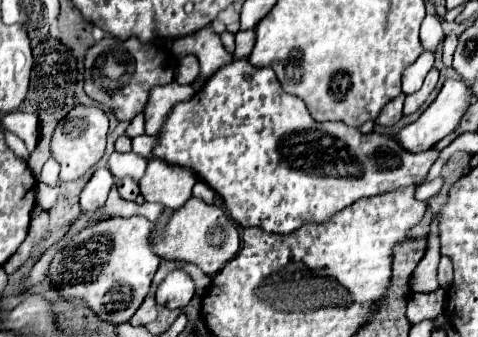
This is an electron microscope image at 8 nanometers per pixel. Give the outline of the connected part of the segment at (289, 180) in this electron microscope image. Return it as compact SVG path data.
M240 58L234 60L226 66L222 66L220 70L216 70L206 84L190 98L184 102L174 104L174 108L168 112L158 136L156 136L156 146L152 150L152 158L154 160L162 160L166 164L172 166L182 166L192 170L200 180L204 180L204 184L208 184L214 192L218 192L226 204L226 210L230 212L230 216L240 224L240 226L258 226L264 228L266 232L274 232L274 234L292 234L294 230L298 230L300 226L308 224L308 222L326 222L330 220L336 212L340 212L342 208L354 204L360 198L368 198L368 196L376 196L376 194L384 194L390 192L394 188L402 188L402 186L410 186L410 184L422 184L430 166L434 164L434 160L438 158L438 150L430 148L426 152L408 152L402 144L398 144L396 138L392 136L384 136L384 134L362 134L358 128L348 126L344 122L316 122L312 120L312 116L308 114L306 106L302 100L298 100L296 96L290 96L282 90L276 74L272 68L256 68L248 62L248 58Z

